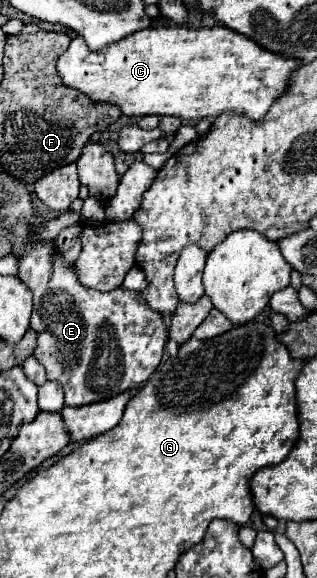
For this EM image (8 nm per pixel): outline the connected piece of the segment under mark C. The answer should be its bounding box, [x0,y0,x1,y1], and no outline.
[58,24,298,122]

